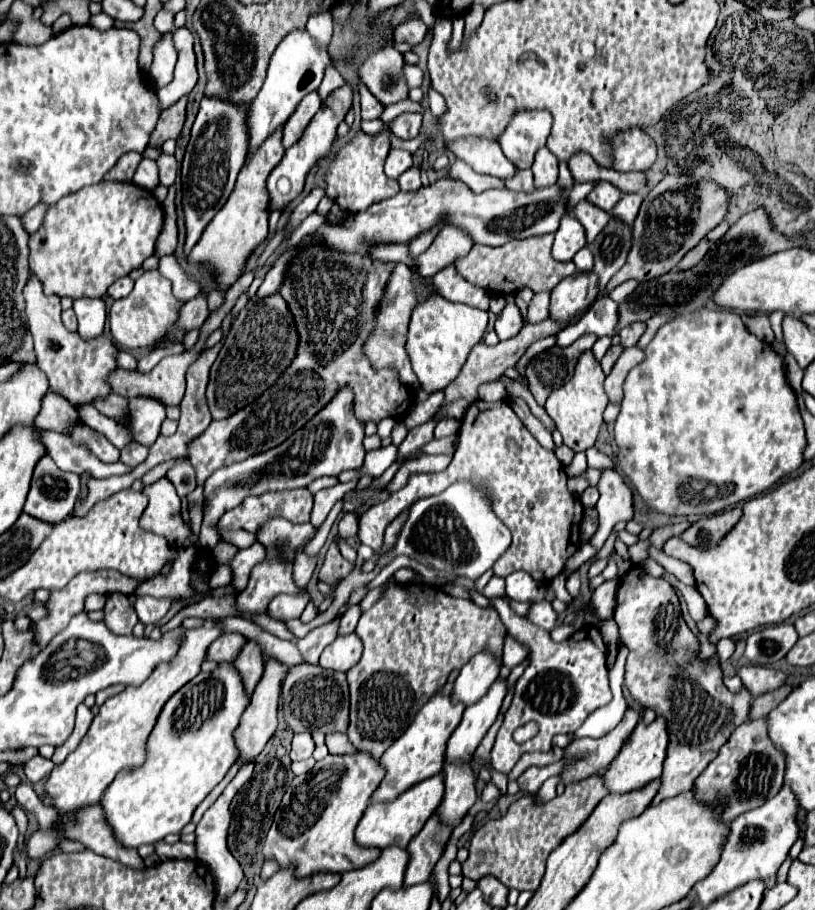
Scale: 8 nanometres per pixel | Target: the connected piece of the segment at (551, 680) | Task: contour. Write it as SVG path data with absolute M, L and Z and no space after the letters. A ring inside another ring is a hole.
M505 596L493 598L491 606L497 610L507 632L515 640L531 648L531 664L527 666L523 676L517 680L513 704L505 714L505 722L497 734L497 740L491 752L493 768L497 772L509 774L523 752L551 750L553 736L575 732L591 712L603 706L603 702L611 702L609 678L607 678L607 668L605 668L607 648L595 626L585 626L577 630L569 640L557 644L549 638L549 632L543 632L543 628L535 628L535 624L531 624L527 618L517 616L511 610L509 600ZM571 692L573 692L573 698L571 698ZM531 720L539 724L539 734L525 744L515 744L513 730Z

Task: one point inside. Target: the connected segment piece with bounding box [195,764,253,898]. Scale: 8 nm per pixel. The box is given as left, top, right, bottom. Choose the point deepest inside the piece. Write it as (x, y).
(211, 835)

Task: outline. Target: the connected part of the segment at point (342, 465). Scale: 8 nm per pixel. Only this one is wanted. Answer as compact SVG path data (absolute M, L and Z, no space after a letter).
M343 388L313 420L309 420L299 432L289 436L281 446L255 454L243 462L235 462L227 468L219 468L219 472L211 474L205 482L207 516L201 525L200 545L209 551L215 548L219 540L215 520L219 520L227 510L239 506L245 496L261 496L273 490L303 488L321 476L339 476L345 470L359 468L365 458L363 436L363 424L355 418L353 412L353 394Z

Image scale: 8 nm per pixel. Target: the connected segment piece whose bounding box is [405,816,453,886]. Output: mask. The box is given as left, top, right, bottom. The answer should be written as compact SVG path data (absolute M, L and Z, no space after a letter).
M431 816L423 830L409 842L407 850L411 854L411 860L405 872L405 886L427 882L431 878L431 872L443 854L443 848L433 842L437 834L443 834L443 838L449 840L453 834L453 826L445 826L439 816Z

